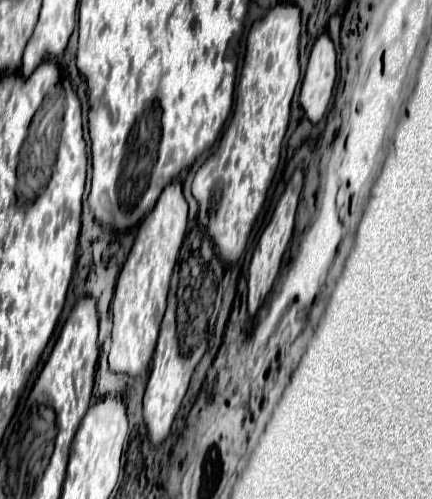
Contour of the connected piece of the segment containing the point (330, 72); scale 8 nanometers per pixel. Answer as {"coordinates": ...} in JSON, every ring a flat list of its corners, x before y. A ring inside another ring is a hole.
{"coordinates":[[321,34,311,50,307,72,301,86,301,106,305,116,317,124,321,122,333,102,333,92,337,84,337,52,329,36]]}

